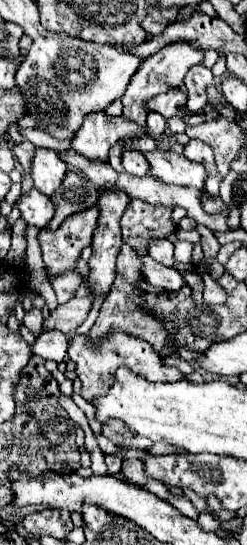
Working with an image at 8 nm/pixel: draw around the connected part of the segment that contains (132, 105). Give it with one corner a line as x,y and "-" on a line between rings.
179,40
179,42
171,42
165,48
161,48
157,54
149,56
141,68
135,72
135,76
131,78
121,102
123,102
123,116
137,122
137,124
145,124
145,118
149,114
149,110
145,108
145,102
161,92
167,92
171,86
183,84
183,78
187,74
187,70
195,64
203,62
203,50
201,48
193,48
189,42

